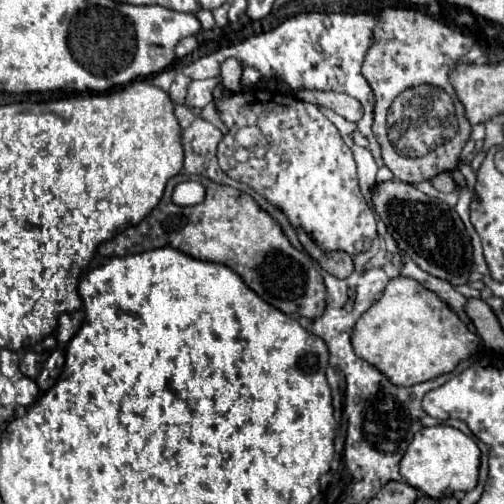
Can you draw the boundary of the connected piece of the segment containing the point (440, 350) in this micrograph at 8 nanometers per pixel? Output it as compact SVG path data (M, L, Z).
M404 276L392 278L388 282L380 300L356 322L352 332L354 352L368 364L376 366L396 386L414 386L452 372L462 360L468 360L480 348L480 340L482 338L476 332L470 332L458 314L436 292Z

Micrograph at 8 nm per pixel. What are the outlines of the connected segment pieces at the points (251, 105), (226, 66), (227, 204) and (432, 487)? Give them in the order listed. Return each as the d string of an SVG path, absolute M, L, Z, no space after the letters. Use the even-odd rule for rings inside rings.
M222 86L214 90L214 104L222 122L230 130L218 146L218 162L230 178L248 184L270 204L278 206L294 228L302 226L326 252L342 250L354 256L372 244L378 236L376 220L360 192L356 162L338 128L316 104L296 100L292 96L274 96L262 90L224 94ZM262 110L268 152L264 160L250 158L246 162L236 162L232 156L234 134L244 126L258 124Z
M228 58L222 62L220 78L222 78L224 88L228 88L230 92L240 90L240 76L242 76L242 66L238 66L238 62L234 62L234 58Z
M174 176L166 186L160 204L138 226L132 226L120 232L116 238L104 242L100 246L100 254L110 258L124 252L146 252L146 248L152 250L172 246L194 258L232 268L262 300L276 306L284 314L300 314L310 320L322 316L326 308L326 286L314 260L290 244L282 232L282 226L268 212L264 212L250 194L246 196L236 188L200 178L206 188L204 202L196 206L176 206L170 196L174 186L184 180L198 182L198 176Z
M450 426L422 428L410 442L404 458L400 460L402 478L416 490L422 490L430 498L454 496L456 492L468 492L476 488L478 482L480 450L474 438Z

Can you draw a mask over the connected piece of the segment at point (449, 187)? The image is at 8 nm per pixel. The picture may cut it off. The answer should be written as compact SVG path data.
M448 172L438 174L438 176L432 180L432 184L436 186L436 190L440 190L440 192L444 192L444 194L456 190L456 184L454 184L454 180L452 180L452 176L450 176Z

